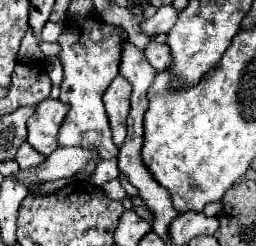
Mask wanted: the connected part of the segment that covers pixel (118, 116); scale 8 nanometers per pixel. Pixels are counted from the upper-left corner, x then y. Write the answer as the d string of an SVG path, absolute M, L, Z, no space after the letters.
M118 75L104 93L104 105L106 105L112 139L116 147L120 147L126 137L126 117L130 111L130 89L132 85L128 83L128 79L122 79L122 75Z

